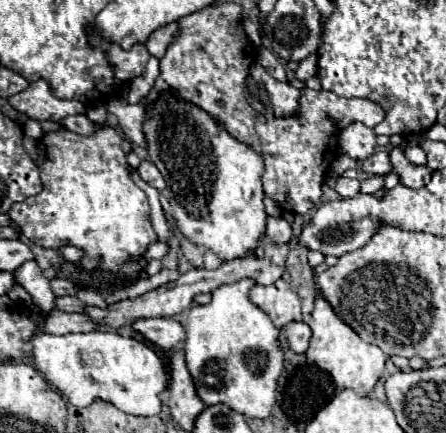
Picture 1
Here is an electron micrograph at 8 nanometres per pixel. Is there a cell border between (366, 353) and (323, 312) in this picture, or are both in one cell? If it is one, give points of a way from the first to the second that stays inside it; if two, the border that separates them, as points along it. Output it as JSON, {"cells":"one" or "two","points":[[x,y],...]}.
{"cells":"one","points":[[333,326]]}

